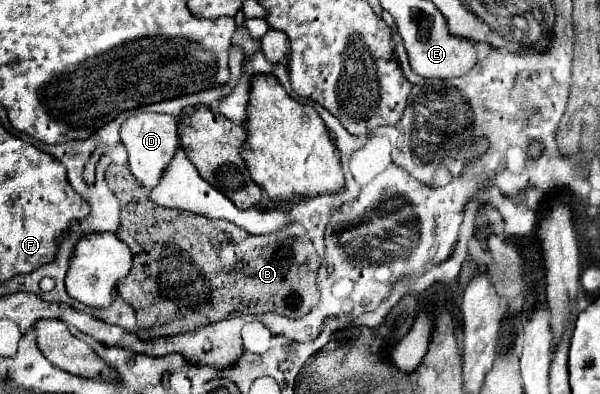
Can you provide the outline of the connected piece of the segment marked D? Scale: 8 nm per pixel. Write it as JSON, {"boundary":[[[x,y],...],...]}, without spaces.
{"boundary":[[[140,112],[132,118],[128,118],[122,128],[120,128],[122,144],[128,150],[128,160],[130,160],[130,170],[134,178],[148,190],[158,186],[166,166],[170,164],[170,158],[174,158],[176,150],[180,148],[180,138],[178,138],[178,118],[176,116],[166,116],[166,114],[148,114]]]}

